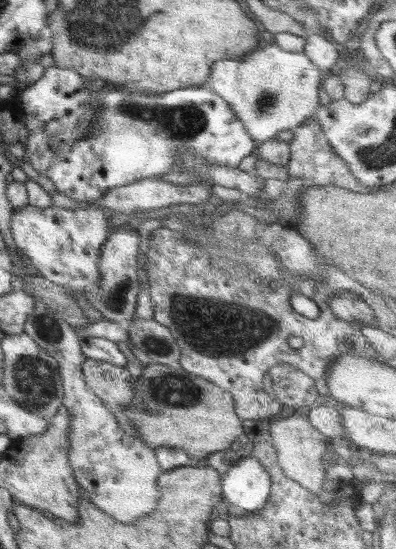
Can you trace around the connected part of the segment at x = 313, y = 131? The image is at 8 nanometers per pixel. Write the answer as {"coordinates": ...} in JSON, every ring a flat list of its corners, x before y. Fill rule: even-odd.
{"coordinates":[[312,116,294,128,294,136,290,145,290,160,285,165,289,178,302,178,307,186,336,186,346,190,366,193,369,188,364,188,357,178,350,172,345,160,342,160,328,142,316,116]]}

